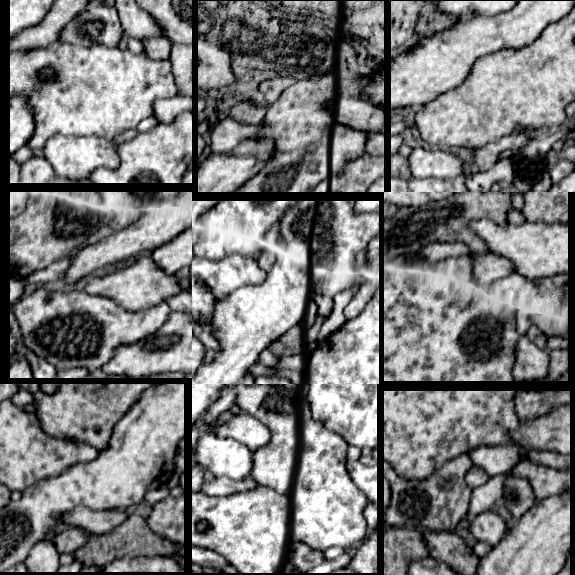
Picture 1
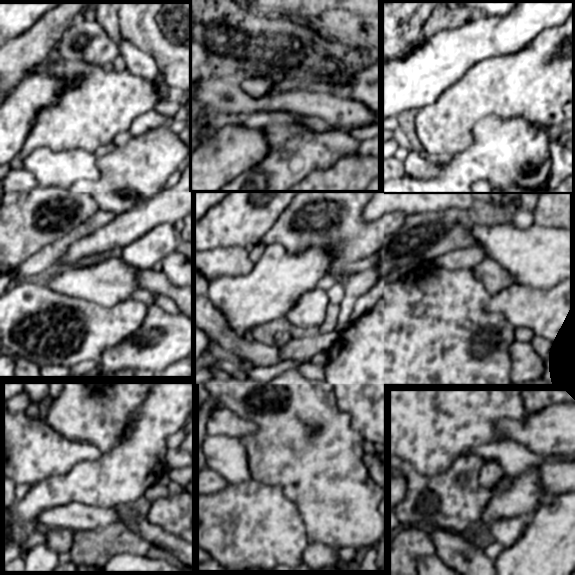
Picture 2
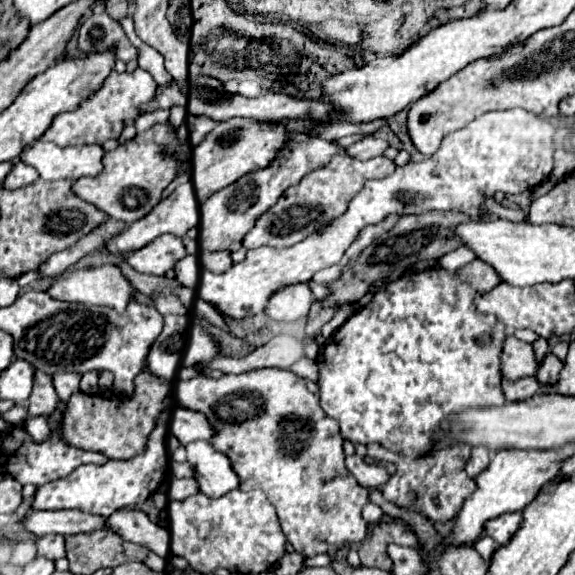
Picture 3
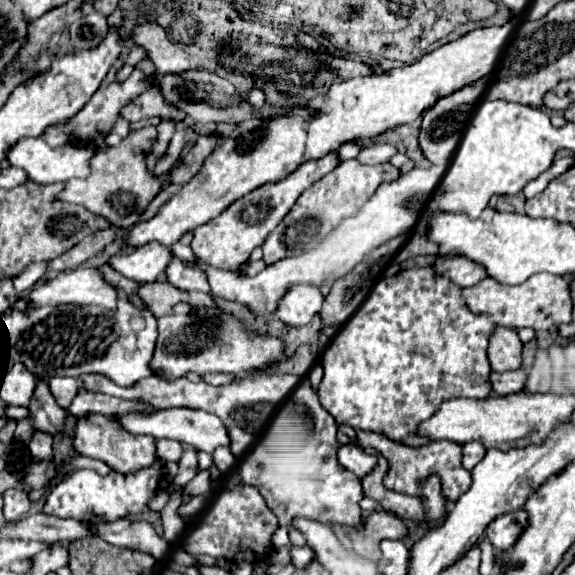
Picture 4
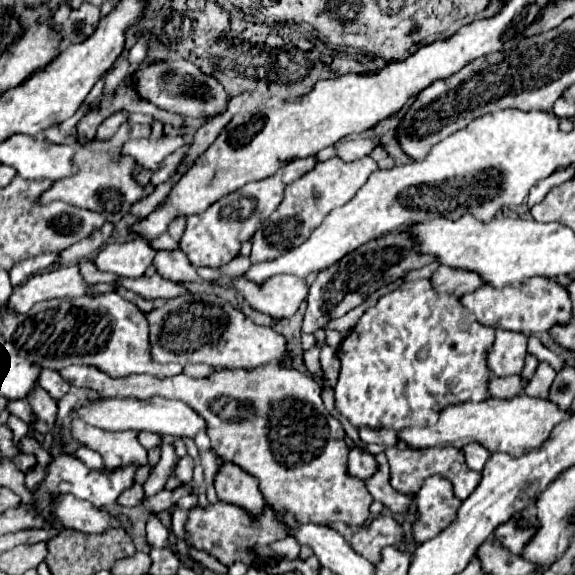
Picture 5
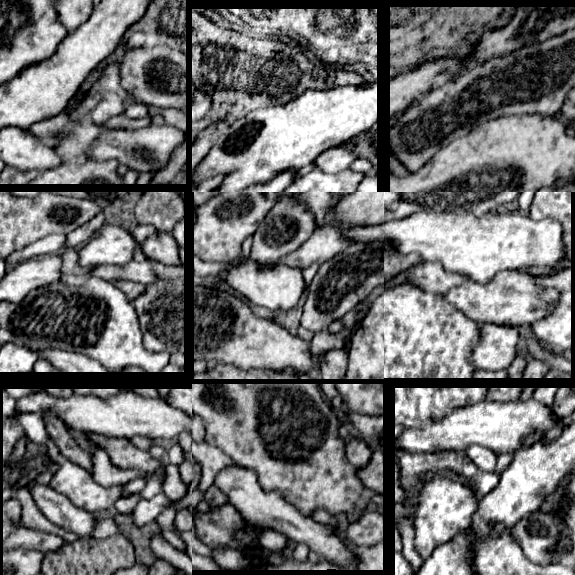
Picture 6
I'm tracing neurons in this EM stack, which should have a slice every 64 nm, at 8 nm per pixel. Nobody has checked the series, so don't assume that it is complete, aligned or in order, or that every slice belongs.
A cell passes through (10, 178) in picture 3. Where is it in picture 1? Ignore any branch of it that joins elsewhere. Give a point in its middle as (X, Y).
(35, 171)

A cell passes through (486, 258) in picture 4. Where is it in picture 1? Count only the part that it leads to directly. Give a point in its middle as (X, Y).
(536, 251)

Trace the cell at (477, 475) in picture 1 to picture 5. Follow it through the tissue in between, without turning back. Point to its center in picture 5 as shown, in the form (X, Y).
(476, 456)

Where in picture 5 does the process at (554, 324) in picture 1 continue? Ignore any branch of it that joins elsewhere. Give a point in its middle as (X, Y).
(536, 306)

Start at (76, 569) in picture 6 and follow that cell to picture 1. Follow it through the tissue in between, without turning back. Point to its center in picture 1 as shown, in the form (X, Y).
(133, 539)

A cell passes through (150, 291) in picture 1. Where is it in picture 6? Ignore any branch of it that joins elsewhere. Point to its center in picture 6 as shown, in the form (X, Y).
(35, 273)

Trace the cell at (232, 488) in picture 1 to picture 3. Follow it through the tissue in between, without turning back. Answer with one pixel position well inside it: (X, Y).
(181, 489)

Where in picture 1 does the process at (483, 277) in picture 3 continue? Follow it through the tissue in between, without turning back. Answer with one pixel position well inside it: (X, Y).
(487, 270)

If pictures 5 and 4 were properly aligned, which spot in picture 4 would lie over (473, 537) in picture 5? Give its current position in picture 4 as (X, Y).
(468, 534)

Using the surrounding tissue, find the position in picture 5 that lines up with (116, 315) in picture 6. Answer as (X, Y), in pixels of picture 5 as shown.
(124, 327)

